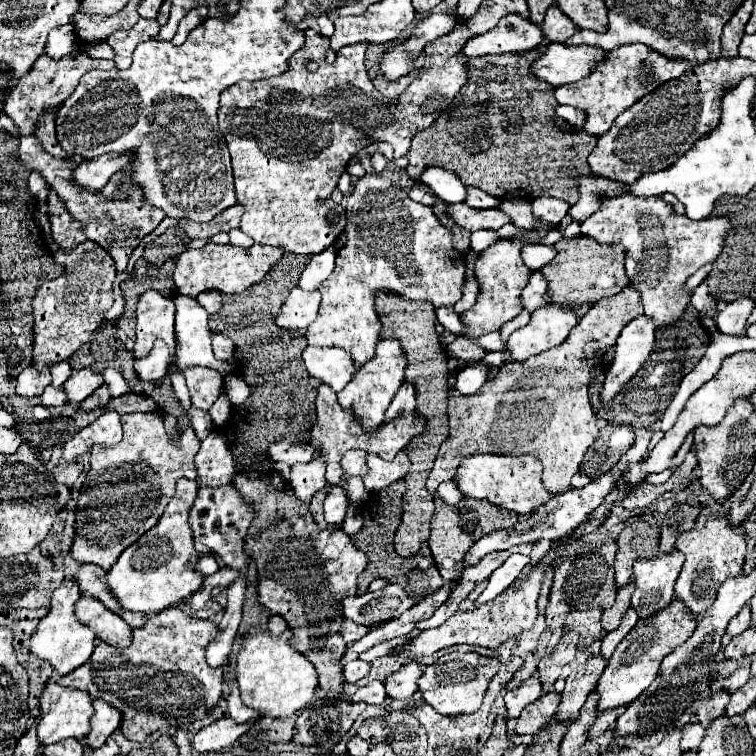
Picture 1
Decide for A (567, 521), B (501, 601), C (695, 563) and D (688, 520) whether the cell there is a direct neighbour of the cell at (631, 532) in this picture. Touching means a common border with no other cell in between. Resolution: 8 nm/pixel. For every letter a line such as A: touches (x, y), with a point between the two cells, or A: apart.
A: apart
B: apart
C: apart
D: touches (659, 534)

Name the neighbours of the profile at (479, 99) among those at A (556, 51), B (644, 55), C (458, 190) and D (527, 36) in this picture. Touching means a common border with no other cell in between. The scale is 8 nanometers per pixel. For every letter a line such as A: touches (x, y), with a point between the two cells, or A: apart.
A: touches (535, 75)
B: touches (589, 133)
C: touches (445, 170)
D: touches (504, 52)

